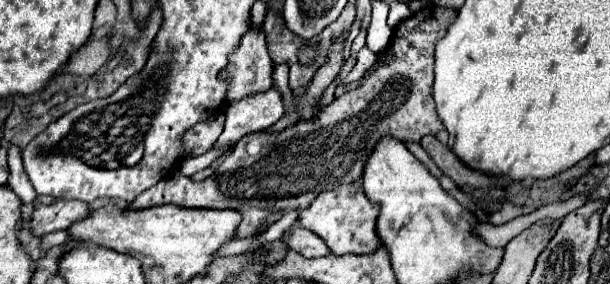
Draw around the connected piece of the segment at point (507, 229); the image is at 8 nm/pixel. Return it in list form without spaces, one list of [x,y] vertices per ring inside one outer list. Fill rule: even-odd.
[[[546,206],[546,208],[540,208],[532,214],[526,214],[526,216],[518,216],[502,226],[494,226],[494,224],[478,224],[472,234],[482,238],[482,242],[486,242],[488,246],[506,246],[514,236],[518,236],[524,228],[528,228],[530,224],[534,224],[536,220],[542,220],[542,218],[548,218],[552,216],[552,206]]]

